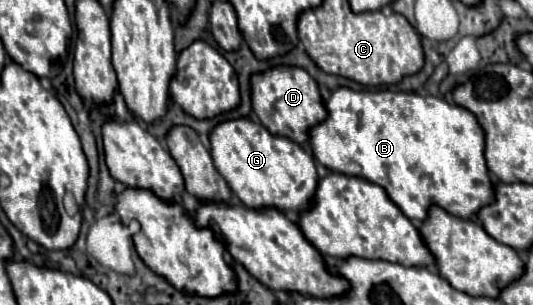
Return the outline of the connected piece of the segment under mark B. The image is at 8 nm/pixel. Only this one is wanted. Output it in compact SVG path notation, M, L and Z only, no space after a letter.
M350 88L334 90L326 102L326 110L328 118L310 132L312 154L332 172L358 176L382 186L410 220L424 222L432 204L468 220L494 200L494 184L484 160L484 130L470 110L452 106L436 96L420 96L414 92L390 94L390 90L364 90L356 94Z

